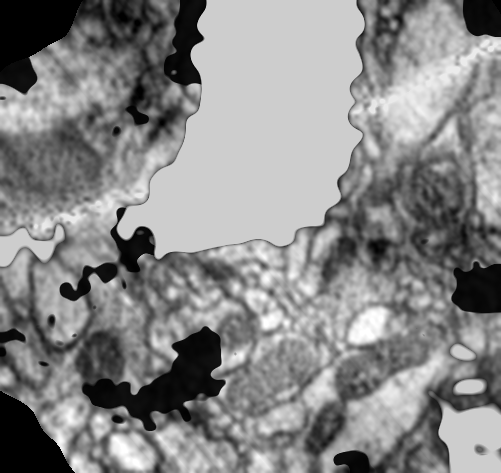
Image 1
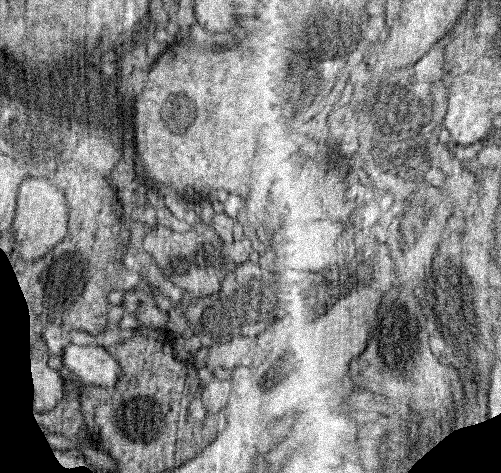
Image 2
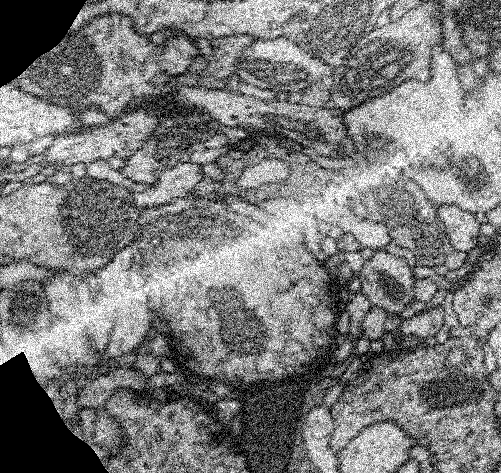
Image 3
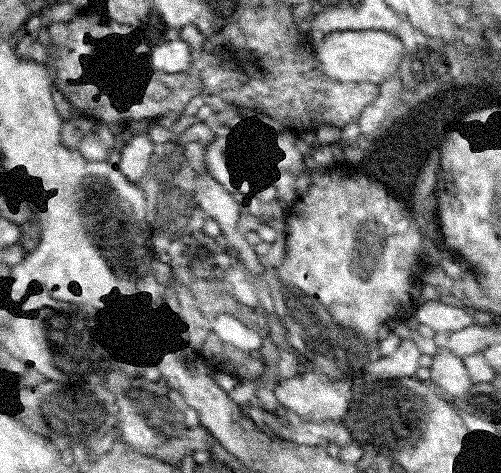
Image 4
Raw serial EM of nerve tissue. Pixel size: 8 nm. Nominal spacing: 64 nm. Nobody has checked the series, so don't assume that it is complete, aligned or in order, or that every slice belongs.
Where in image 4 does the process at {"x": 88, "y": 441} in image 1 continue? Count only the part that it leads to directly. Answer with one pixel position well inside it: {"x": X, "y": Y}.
{"x": 219, "y": 7}

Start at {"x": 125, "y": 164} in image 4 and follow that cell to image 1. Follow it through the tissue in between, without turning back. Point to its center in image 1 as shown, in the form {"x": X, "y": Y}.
{"x": 290, "y": 416}

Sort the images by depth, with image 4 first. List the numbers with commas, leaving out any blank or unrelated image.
4, 3, 2, 1

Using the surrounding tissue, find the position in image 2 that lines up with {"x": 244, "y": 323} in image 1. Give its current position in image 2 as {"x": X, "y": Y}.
{"x": 216, "y": 249}

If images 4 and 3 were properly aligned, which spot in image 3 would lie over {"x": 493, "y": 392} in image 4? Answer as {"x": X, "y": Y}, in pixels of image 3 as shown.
{"x": 32, "y": 320}

